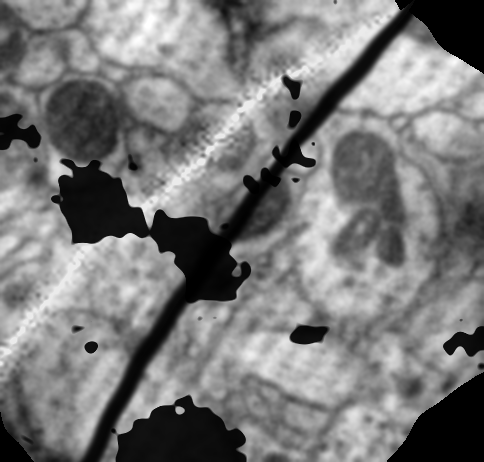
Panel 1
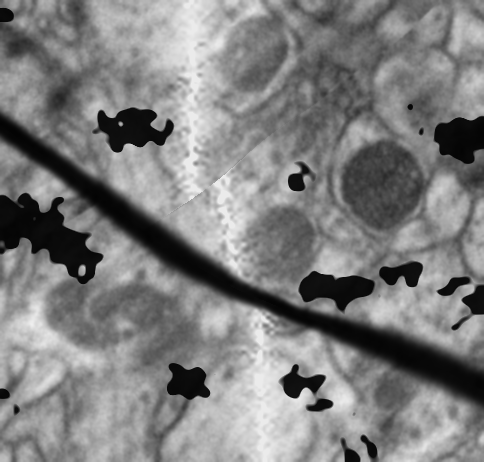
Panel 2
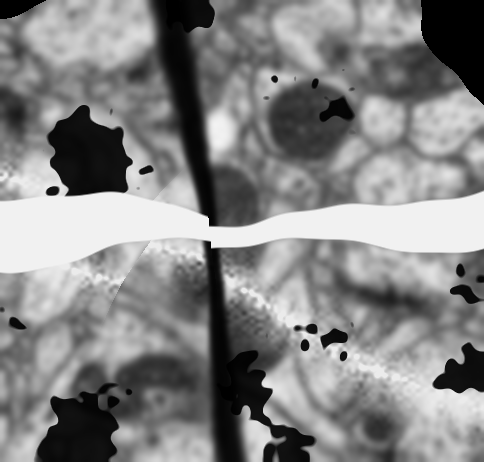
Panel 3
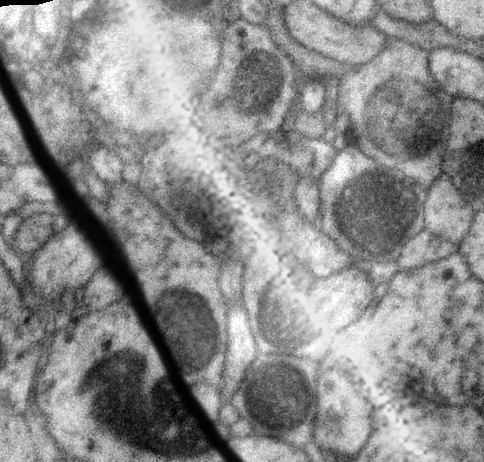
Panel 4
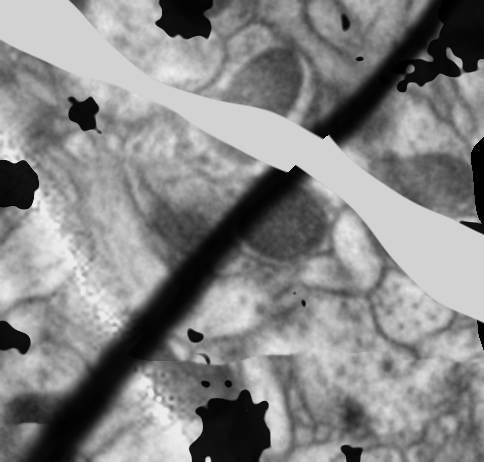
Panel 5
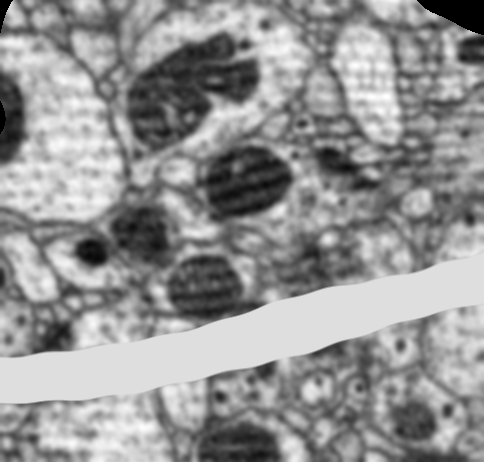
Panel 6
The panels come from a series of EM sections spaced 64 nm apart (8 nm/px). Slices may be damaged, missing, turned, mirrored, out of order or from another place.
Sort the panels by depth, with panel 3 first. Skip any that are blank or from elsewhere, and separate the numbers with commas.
3, 2, 5, 4, 6, 1

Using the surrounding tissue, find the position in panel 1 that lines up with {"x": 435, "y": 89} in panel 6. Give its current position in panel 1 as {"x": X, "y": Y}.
{"x": 250, "y": 418}

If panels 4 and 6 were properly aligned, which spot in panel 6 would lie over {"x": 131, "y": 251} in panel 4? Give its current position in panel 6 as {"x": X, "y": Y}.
{"x": 340, "y": 177}

